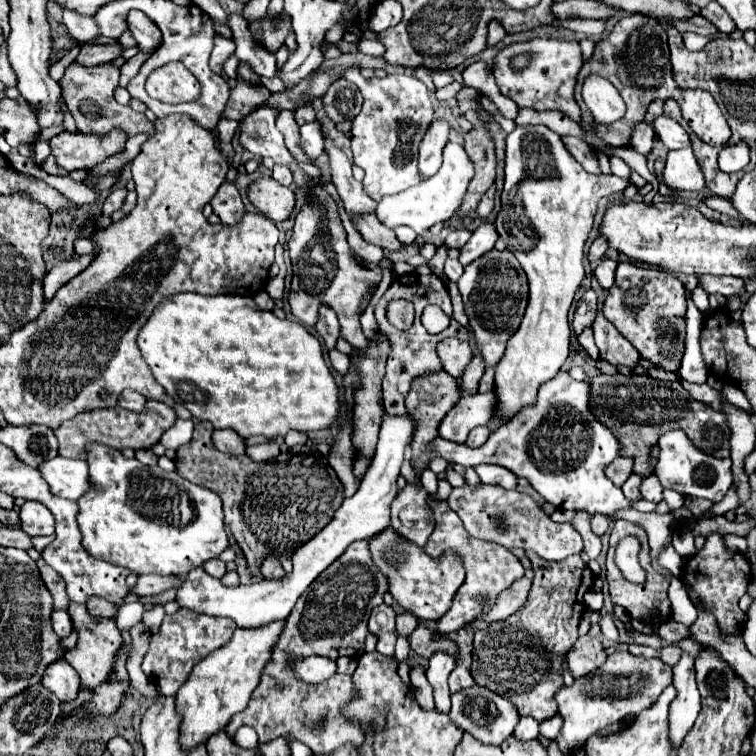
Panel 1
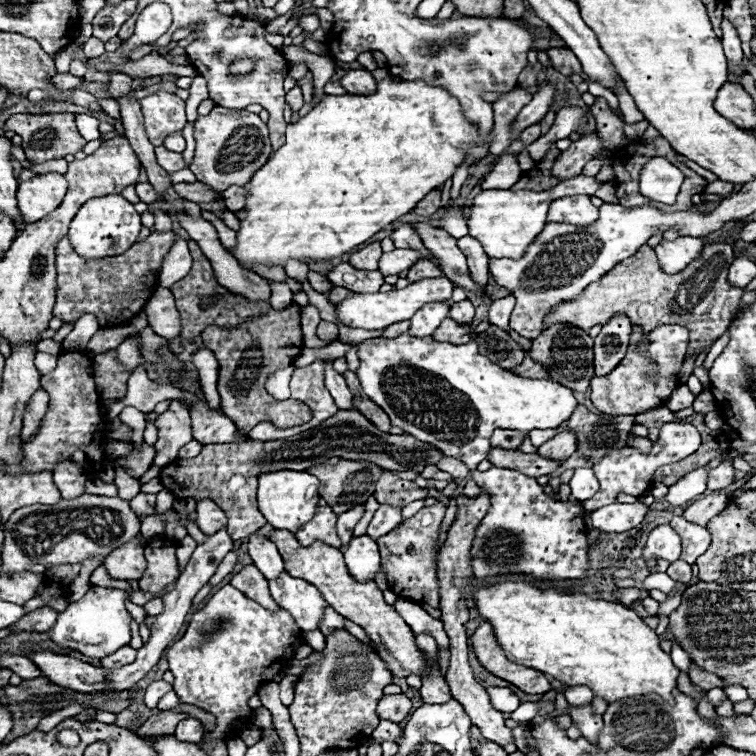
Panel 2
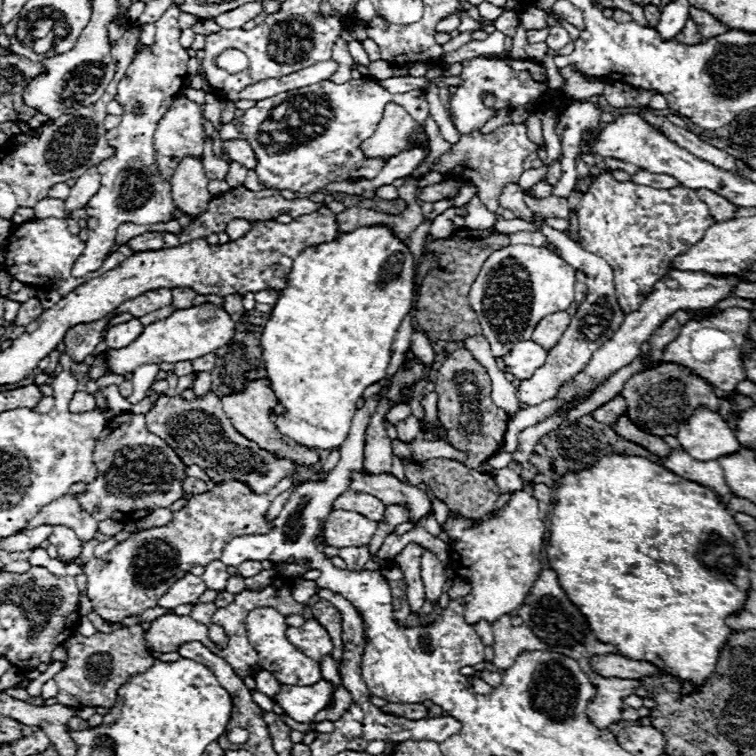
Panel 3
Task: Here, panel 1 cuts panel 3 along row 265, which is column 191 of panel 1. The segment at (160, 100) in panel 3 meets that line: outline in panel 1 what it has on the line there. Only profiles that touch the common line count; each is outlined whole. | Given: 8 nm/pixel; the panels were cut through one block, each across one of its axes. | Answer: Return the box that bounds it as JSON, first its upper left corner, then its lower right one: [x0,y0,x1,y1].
[146,62,200,104]

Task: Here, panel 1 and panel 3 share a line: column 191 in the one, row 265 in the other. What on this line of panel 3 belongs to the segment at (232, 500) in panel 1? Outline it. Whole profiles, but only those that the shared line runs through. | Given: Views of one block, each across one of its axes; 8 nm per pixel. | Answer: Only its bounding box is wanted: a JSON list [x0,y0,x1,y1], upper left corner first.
[414,228,508,342]

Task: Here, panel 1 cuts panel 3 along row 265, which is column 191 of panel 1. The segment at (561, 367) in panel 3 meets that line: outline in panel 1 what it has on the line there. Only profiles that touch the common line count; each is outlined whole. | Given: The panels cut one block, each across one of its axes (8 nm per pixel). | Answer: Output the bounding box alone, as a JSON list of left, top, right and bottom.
[178,414,414,628]

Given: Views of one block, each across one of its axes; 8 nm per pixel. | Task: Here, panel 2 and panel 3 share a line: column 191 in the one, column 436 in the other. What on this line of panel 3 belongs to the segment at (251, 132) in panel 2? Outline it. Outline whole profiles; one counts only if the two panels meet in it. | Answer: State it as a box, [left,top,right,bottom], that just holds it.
[432,124,538,212]

